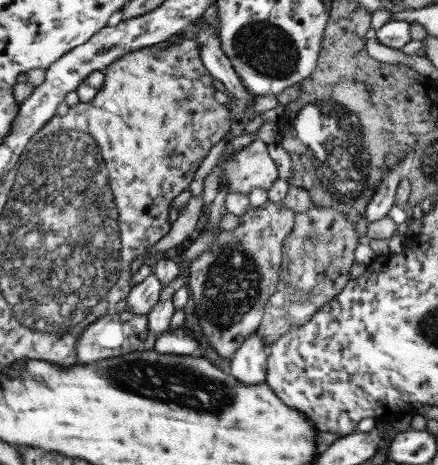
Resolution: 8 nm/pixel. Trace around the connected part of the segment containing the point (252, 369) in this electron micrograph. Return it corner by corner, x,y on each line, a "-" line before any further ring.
259,334
249,337
243,347
236,352
231,370
244,384
264,384
269,376
270,348

